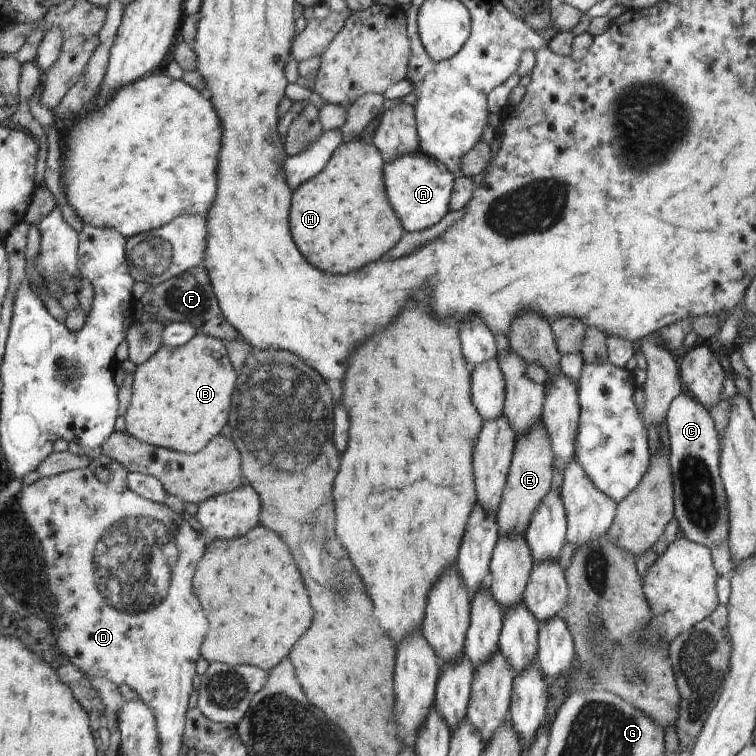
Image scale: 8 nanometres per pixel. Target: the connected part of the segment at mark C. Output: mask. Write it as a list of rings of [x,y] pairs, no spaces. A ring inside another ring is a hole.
[[[686,390],[672,400],[665,419],[670,440],[669,462],[672,465],[679,528],[688,540],[706,545],[711,550],[716,544],[727,540],[729,535],[729,510],[719,475],[721,450],[714,420],[707,408]]]

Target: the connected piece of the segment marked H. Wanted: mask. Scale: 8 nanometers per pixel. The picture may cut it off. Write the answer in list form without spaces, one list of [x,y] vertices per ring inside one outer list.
[[[357,139],[342,143],[326,166],[293,190],[290,232],[298,250],[310,264],[334,274],[348,274],[380,260],[398,244],[404,232],[394,212],[384,180],[384,157],[371,144]]]

